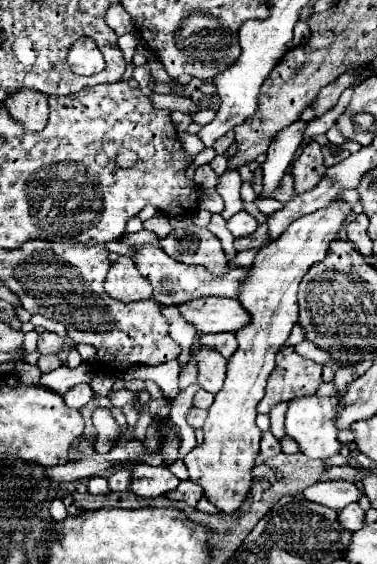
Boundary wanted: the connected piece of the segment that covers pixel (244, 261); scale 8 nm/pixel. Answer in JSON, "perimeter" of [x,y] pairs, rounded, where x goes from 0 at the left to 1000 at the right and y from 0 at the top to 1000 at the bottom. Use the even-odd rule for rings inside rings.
{"perimeter":[[[658,443],[658,447],[631,447],[626,461],[610,465],[610,472],[637,472],[637,475],[663,475],[668,461],[679,454],[679,443]]]}

